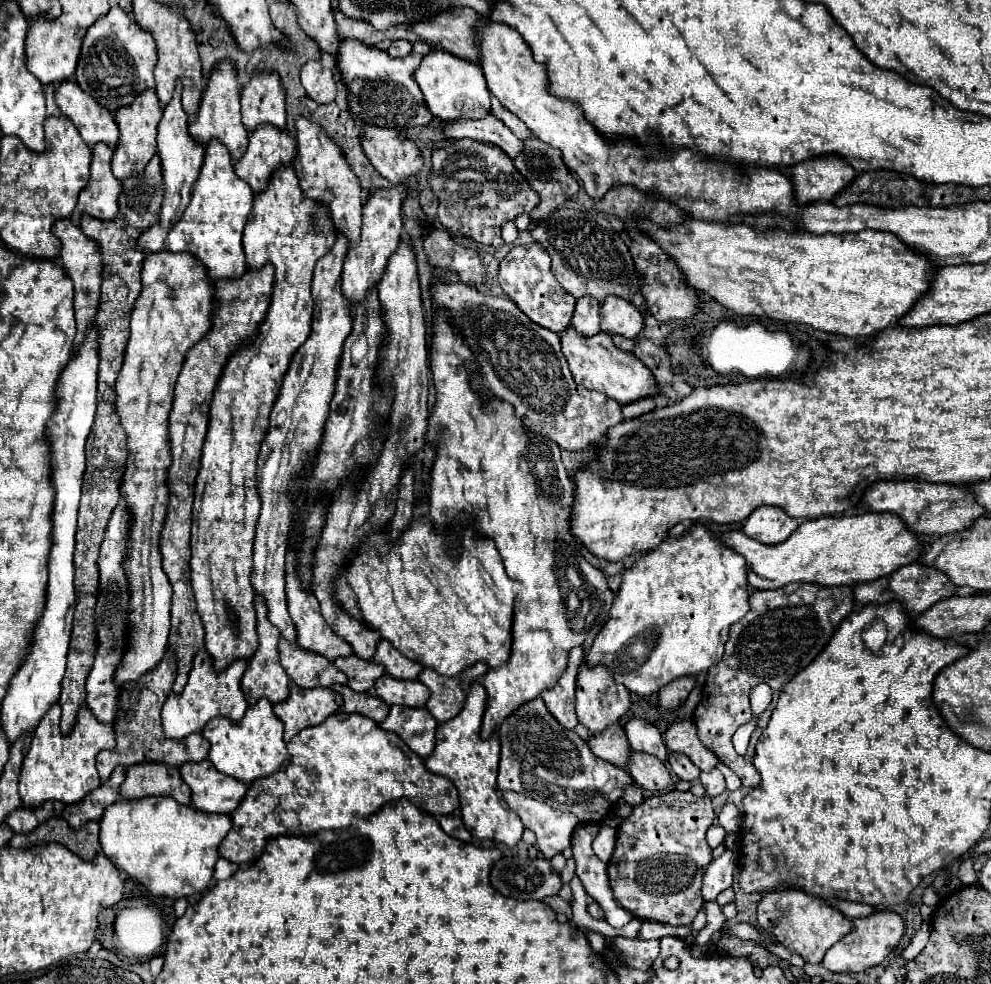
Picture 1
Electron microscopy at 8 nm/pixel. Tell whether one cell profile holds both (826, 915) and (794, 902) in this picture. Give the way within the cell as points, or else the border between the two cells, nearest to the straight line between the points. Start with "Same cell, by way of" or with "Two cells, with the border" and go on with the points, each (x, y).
Same cell, by way of (802, 917)

